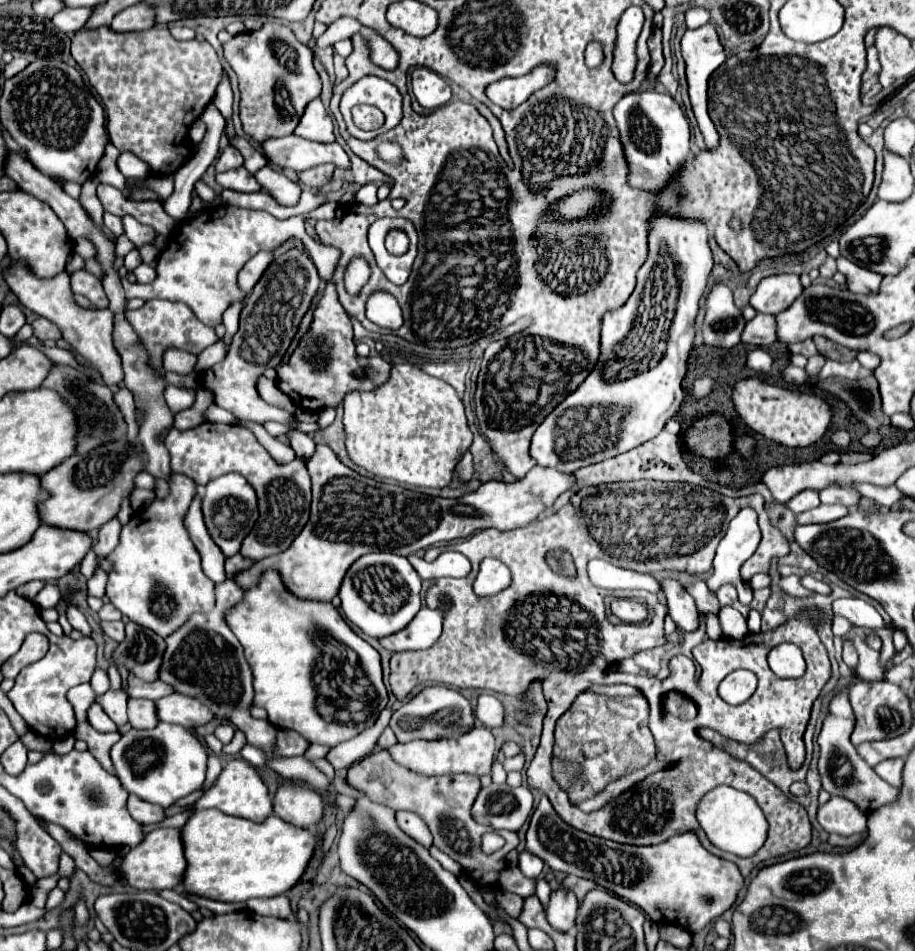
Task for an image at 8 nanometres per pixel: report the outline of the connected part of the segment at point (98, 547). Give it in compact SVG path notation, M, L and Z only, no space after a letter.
M117 518L105 522L105 526L99 528L99 542L93 546L93 550L105 558L117 546L119 532L121 532L121 522Z

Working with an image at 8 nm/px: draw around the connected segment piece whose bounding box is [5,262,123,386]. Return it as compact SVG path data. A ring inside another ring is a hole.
M17 262L5 270L5 280L7 280L11 292L21 300L21 304L25 308L37 312L39 316L45 316L47 320L51 320L61 330L63 340L101 374L101 380L107 386L123 382L121 356L117 356L117 350L113 346L113 316L115 314L111 310L81 308L71 296L67 272L61 272L51 280L41 280L33 272L29 272L25 268L25 264Z

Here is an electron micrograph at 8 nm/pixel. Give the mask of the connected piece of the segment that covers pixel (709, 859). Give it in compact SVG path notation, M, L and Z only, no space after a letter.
M545 795L541 796L539 806L531 816L525 850L543 858L551 870L589 878L617 896L637 904L653 922L681 924L681 928L691 934L701 932L711 920L729 910L737 900L739 890L745 886L745 878L739 868L703 848L693 832L677 834L657 846L619 844L571 828L557 816Z

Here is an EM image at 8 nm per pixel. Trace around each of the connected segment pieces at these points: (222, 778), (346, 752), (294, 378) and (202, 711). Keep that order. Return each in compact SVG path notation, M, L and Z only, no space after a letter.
M231 760L223 768L223 772L219 774L217 782L203 794L203 798L199 798L195 802L195 808L197 810L217 808L217 810L221 810L225 814L239 816L239 818L247 818L247 820L253 820L257 824L265 822L273 814L273 802L269 798L267 786L261 782L261 778L255 772L255 768L251 764L247 764L245 760Z
M385 708L385 710L379 714L375 726L363 730L363 732L359 734L359 738L355 736L355 738L351 738L351 740L347 740L347 742L341 742L341 744L333 746L333 748L327 752L325 760L329 760L329 764L331 764L335 770L349 768L351 764L359 762L361 758L365 758L367 754L373 752L375 742L377 742L377 738L381 736L381 732L385 730L389 718L391 718L391 708Z
M329 284L321 296L321 302L315 308L315 316L313 316L313 324L307 336L303 336L303 340L299 342L299 346L295 348L293 356L289 358L287 364L281 364L277 368L277 378L279 378L279 388L301 408L305 410L321 410L325 406L337 406L343 396L349 390L375 390L377 386L383 384L383 380L389 376L391 366L383 360L383 358L359 358L355 352L355 342L353 342L353 326L351 326L351 318L349 314L345 314L345 308L341 306L339 298L337 298L337 290L333 284Z
M177 692L155 700L155 714L157 714L159 722L181 724L189 730L213 720L213 714L207 706L203 706L195 698L187 698Z

